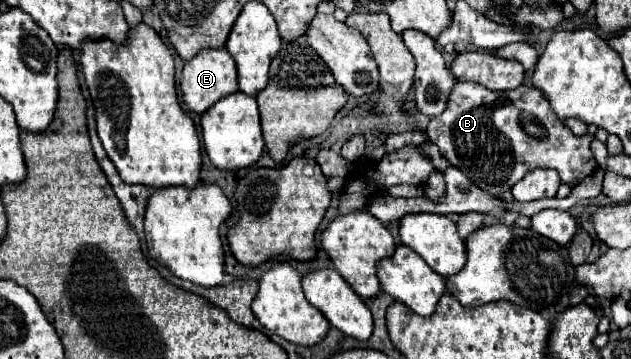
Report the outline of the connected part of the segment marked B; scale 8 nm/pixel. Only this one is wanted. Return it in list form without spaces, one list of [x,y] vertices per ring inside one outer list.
[[[457,82],[447,98],[447,108],[439,116],[431,118],[427,136],[455,168],[493,196],[501,196],[535,166],[555,168],[561,180],[571,186],[589,176],[597,166],[589,150],[593,136],[575,136],[565,128],[549,108],[545,94],[535,86],[493,92],[479,84]]]

